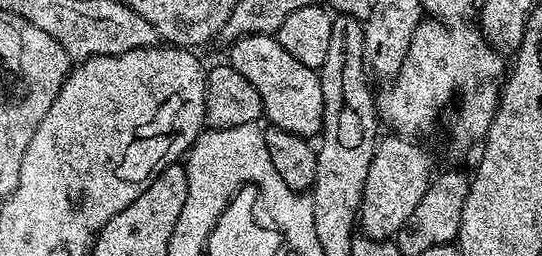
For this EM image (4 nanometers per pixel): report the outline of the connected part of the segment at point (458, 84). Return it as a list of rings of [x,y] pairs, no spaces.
[[[436,19],[421,20],[417,24],[414,35],[410,39],[410,47],[400,70],[391,78],[389,89],[384,89],[376,97],[376,108],[381,122],[389,125],[393,134],[404,138],[416,139],[419,133],[424,133],[436,121],[443,105],[452,101],[452,96],[460,96],[460,110],[456,113],[456,122],[452,125],[452,145],[460,153],[468,153],[479,146],[487,138],[496,106],[500,103],[502,78],[506,73],[506,61],[493,46],[484,40],[484,34],[479,28],[467,29],[464,23],[456,23],[453,29],[440,29],[441,22]]]

